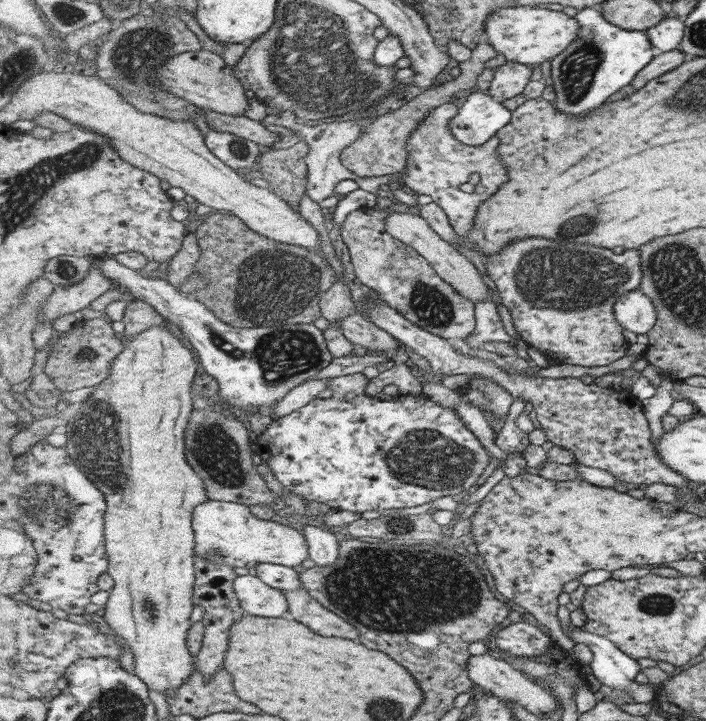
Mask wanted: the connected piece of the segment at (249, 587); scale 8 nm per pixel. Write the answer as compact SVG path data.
M250 572L236 579L235 590L247 614L265 618L283 618L289 615L288 596L281 589L266 584Z

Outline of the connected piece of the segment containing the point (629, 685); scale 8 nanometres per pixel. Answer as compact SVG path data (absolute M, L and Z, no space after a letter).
M573 624L571 626L573 626L573 629L568 634L568 638L576 644L583 644L590 648L593 653L592 671L602 684L617 690L628 691L635 702L655 703L656 694L653 694L655 692L653 686L648 683L640 684L634 681L635 676L641 672L641 666L639 666L637 659L623 652L609 638L600 636L600 634L593 634L584 627L576 627Z

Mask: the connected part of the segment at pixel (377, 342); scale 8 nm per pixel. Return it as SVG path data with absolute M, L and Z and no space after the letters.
M355 313L347 315L339 321L345 336L355 344L359 344L368 350L377 349L385 353L393 354L399 345L403 346L389 331L383 330L375 321L367 319L365 315Z

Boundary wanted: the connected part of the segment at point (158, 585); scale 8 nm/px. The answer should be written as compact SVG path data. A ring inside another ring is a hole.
M153 326L146 331L129 338L129 345L125 346L123 352L113 359L111 363L111 375L107 377L99 386L97 386L92 394L80 405L79 411L73 418L69 419L71 429L69 431L69 454L73 460L77 460L77 464L81 464L81 468L85 468L85 472L89 472L89 476L93 476L93 480L97 480L99 476L99 488L105 494L105 502L107 502L107 512L105 512L105 540L107 540L107 554L109 554L109 570L107 574L113 580L113 587L108 591L107 600L103 606L102 618L105 626L110 627L117 632L130 646L134 655L134 674L140 676L149 688L160 692L168 699L175 697L177 688L181 687L189 676L193 675L196 669L196 658L191 655L188 650L189 631L192 630L191 612L193 612L194 591L196 589L196 530L194 530L194 513L196 509L210 502L207 495L207 487L203 477L189 465L187 460L187 444L185 444L185 432L187 426L191 422L195 404L193 404L193 378L199 372L199 360L193 348L187 347L186 338L179 338L173 332L169 332L169 328L161 326Z

